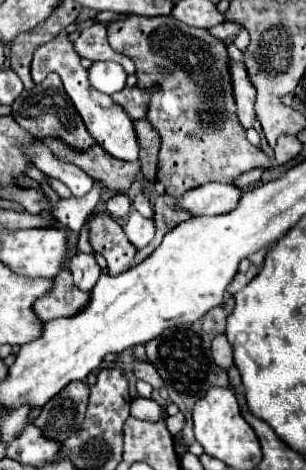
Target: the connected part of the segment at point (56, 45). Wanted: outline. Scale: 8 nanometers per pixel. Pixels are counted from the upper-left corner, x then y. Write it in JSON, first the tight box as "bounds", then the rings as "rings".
{"bounds":[32,33,138,161],"rings":[[[60,33],[54,37],[54,41],[48,41],[44,43],[42,47],[36,49],[34,53],[34,59],[32,59],[32,79],[34,83],[42,83],[44,77],[48,73],[58,73],[62,83],[64,83],[64,89],[68,93],[68,97],[72,99],[76,111],[80,113],[80,117],[84,119],[84,125],[86,129],[90,131],[90,135],[98,141],[98,145],[110,153],[112,157],[116,159],[122,159],[122,161],[136,161],[138,159],[138,137],[136,137],[136,131],[134,131],[134,125],[132,125],[132,119],[128,117],[128,113],[116,105],[112,101],[110,95],[104,95],[96,89],[92,89],[90,81],[88,81],[88,73],[86,69],[80,65],[80,57],[76,57],[76,51],[72,49],[72,41],[68,41],[68,35],[66,33]]]}

